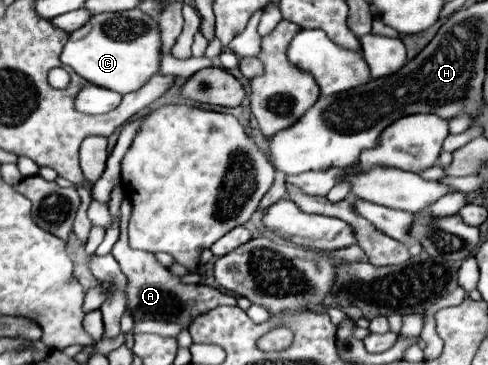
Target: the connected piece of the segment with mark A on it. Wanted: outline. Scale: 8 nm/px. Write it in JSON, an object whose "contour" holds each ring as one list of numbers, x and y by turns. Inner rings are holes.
{"contour":[[125,197,122,200,120,206,121,221,120,221,120,238,112,249,112,255,120,268,124,270,124,274,128,276,128,310,134,314,134,318,152,318,152,320,162,320,162,322,178,322,178,324,184,324,188,326,192,322,192,318,216,308,216,306,222,306,222,304,228,304,228,306,234,306,236,304,236,298,230,296,230,294,224,294,216,288,210,288,210,286,186,286,180,282,178,276,174,276,172,272,168,272,168,268,164,268,162,264,156,262,154,254,152,252,144,252,144,250,134,250,130,248,128,244,128,224,132,214,132,202],[194,302,196,302,196,310,194,310]]}

